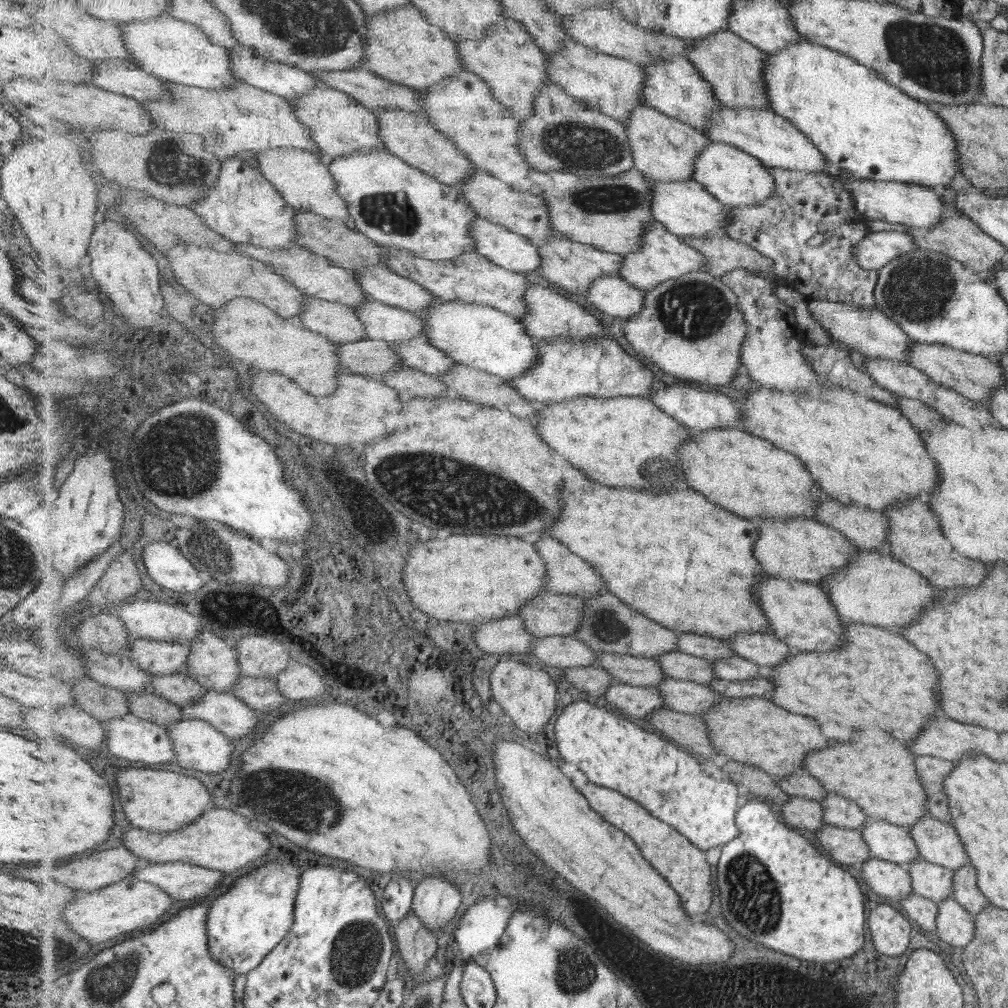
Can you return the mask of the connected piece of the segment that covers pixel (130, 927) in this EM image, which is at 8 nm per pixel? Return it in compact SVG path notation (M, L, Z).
M129 878L103 890L79 896L75 902L71 902L67 912L63 912L63 918L67 918L69 926L83 934L83 938L91 942L107 942L157 928L175 914L176 904L171 895L154 883Z

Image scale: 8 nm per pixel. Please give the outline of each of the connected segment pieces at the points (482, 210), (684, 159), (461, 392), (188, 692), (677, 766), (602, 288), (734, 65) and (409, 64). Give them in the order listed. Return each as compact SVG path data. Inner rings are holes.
M477 168L474 174L458 185L459 194L463 194L470 206L475 209L477 216L490 220L494 223L506 226L517 234L525 235L528 238L538 240L544 237L551 237L555 232L550 224L550 208L548 202L541 198L541 195L525 194L514 186L505 184L503 180L490 176L489 173Z
M645 104L638 106L628 122L627 138L635 155L635 168L644 172L647 179L665 182L691 181L695 174L695 161L702 150L712 144L707 134L677 118Z
M455 364L455 367L440 378L441 382L445 384L447 392L455 394L456 396L465 399L467 401L479 404L481 406L494 407L501 411L511 410L512 414L519 414L519 416L533 416L537 418L535 409L539 413L539 409L542 408L543 404L539 401L527 401L513 386L513 380L507 380L503 376L497 376L497 374L489 374L485 372L483 368L473 368L473 366L467 366L463 364Z
M185 672L154 675L152 683L154 692L163 695L180 707L198 701L207 691L210 691Z
M590 700L573 701L567 705L557 717L554 730L560 756L566 762L576 764L588 781L619 791L640 802L652 815L690 838L690 842L699 847L699 850L723 847L740 835L741 830L736 818L744 799L739 796L737 784L734 784L733 780L725 782L713 778L711 774L705 774L701 763L681 746L672 744L669 738L647 732L611 709L595 706L593 701L590 704Z
M607 275L598 278L584 296L608 318L620 317L627 320L642 311L646 293L621 276Z
M722 30L707 38L693 41L687 58L695 63L699 72L709 81L724 106L770 110L768 86L764 76L768 67L768 53L731 31Z
M398 6L391 11L369 15L366 22L369 40L361 68L414 89L442 84L464 70L456 37L431 22L417 7Z

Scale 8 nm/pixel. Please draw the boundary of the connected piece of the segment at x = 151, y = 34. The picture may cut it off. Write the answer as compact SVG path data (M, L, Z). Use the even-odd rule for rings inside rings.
M171 14L125 23L123 40L132 54L136 68L161 77L168 82L202 89L231 88L240 82L234 73L230 50L211 42L196 24L182 21Z

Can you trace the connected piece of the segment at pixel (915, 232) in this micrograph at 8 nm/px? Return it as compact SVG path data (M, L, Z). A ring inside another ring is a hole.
M956 214L949 218L943 218L931 228L910 228L907 232L914 238L917 248L925 252L935 252L947 255L947 258L958 259L965 267L970 267L972 271L983 275L989 271L997 262L1003 260L1006 255L1006 246L991 238L982 231L971 219Z

